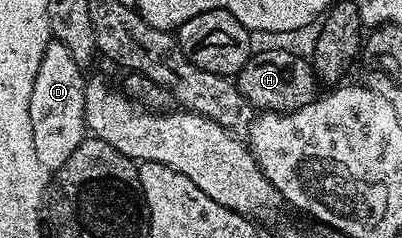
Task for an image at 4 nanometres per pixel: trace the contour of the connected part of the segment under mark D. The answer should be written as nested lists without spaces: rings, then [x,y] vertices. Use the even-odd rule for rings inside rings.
[[[55,39],[49,41],[42,61],[38,63],[38,73],[34,75],[34,89],[30,91],[30,123],[34,131],[34,147],[38,151],[38,160],[49,171],[55,171],[62,167],[62,163],[66,163],[66,159],[70,159],[70,155],[74,155],[74,151],[84,141],[86,136],[86,126],[84,124],[84,87],[86,84],[85,70],[74,59],[74,55],[70,55],[70,51],[66,51],[66,47],[62,47],[62,43]]]

